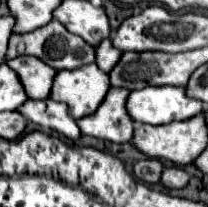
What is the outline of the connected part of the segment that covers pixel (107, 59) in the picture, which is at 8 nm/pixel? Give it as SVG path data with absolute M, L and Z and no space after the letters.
M108 38L102 40L102 42L96 46L96 64L98 64L98 68L100 68L102 72L110 72L112 66L118 62L120 56L122 56L122 52L116 50Z

